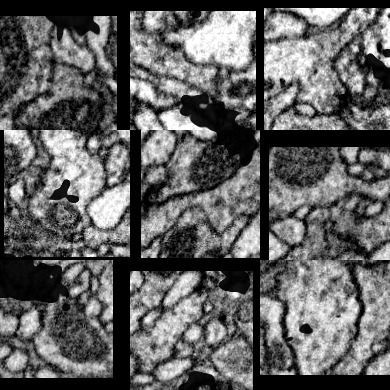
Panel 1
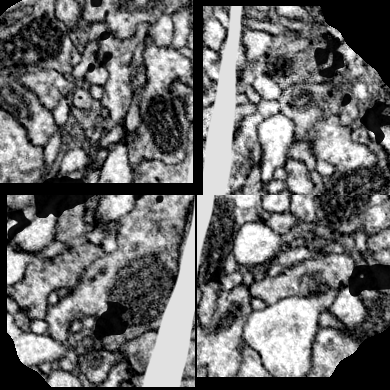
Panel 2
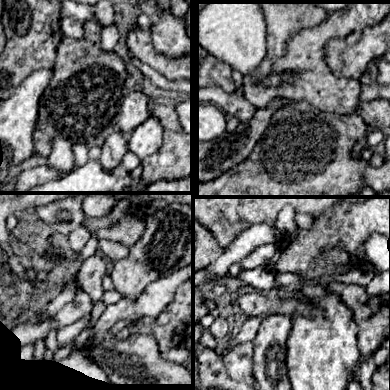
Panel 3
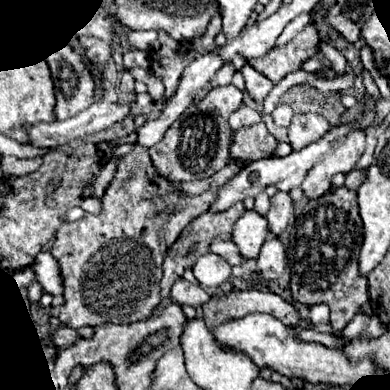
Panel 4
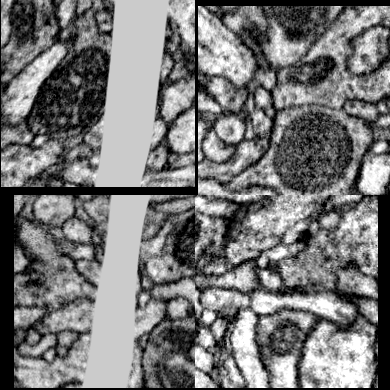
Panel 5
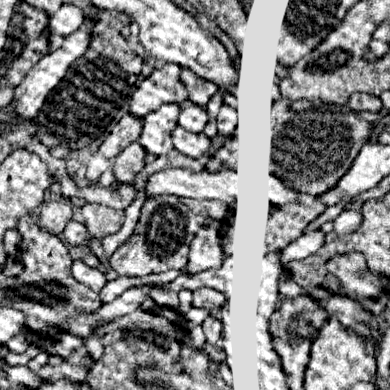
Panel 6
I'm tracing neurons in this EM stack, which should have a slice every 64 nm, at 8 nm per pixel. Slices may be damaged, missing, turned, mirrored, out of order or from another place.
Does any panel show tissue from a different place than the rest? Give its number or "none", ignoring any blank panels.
none

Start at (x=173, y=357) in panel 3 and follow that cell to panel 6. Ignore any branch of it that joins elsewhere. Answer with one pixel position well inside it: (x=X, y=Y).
(x=197, y=362)

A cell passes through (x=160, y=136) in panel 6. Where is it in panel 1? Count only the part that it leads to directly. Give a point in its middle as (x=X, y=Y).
(x=160, y=146)

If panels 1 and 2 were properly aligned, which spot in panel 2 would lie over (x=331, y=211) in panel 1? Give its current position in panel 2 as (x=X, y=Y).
(x=86, y=268)

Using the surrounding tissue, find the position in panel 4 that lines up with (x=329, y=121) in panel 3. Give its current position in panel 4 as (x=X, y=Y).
(x=99, y=312)

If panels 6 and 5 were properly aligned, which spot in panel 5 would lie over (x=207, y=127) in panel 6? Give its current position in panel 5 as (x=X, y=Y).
(x=243, y=137)

